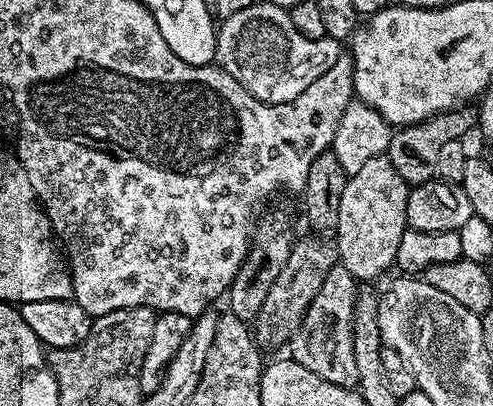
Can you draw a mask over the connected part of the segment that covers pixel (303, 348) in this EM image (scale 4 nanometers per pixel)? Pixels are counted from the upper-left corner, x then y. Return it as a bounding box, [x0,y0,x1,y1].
[289,264,357,387]

